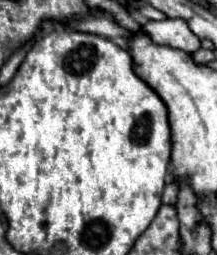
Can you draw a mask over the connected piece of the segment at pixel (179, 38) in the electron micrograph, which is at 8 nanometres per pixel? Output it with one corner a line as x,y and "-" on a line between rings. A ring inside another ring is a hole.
167,18
161,22
149,20
143,24
143,32
147,32
157,44
181,48
189,54
195,54
201,48
201,40
191,32
187,20
183,18

